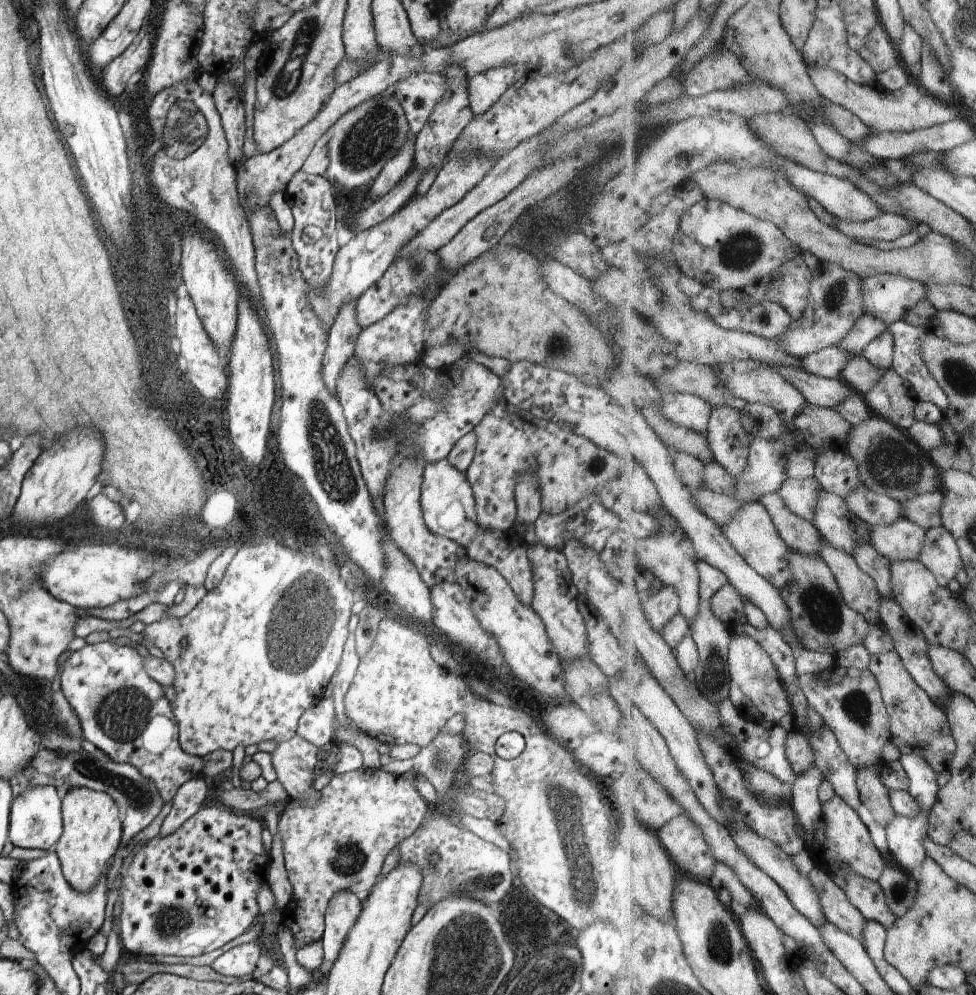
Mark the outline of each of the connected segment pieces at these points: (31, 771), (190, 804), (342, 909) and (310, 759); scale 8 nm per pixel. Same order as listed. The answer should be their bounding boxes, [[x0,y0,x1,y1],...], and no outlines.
[[8,748,165,847],[159,776,208,836],[318,891,362,979],[270,735,320,806]]

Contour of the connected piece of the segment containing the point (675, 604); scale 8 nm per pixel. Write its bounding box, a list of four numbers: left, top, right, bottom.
[645,585,682,631]

